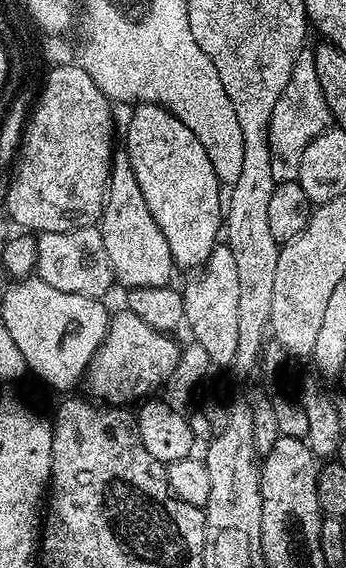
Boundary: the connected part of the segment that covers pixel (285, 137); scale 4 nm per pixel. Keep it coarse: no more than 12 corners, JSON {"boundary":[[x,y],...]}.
{"boundary":[[296,66],[300,103],[272,113],[272,176],[293,181],[300,154],[330,126],[315,66]]}

